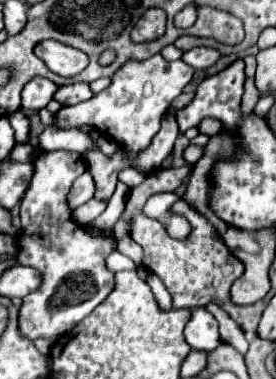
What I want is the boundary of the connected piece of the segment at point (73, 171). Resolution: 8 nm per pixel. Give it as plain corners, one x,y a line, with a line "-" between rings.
45,151
39,155
35,161
35,175
29,183
29,189
25,191
21,199
21,227
23,233
19,237
19,253
17,261
21,265
35,267
41,273
41,287
33,293
29,293
23,299
23,305
19,309
19,321
25,337
37,339
37,337
47,337
47,339
57,339
71,331
79,321
83,321
99,303
107,299
107,295
115,289
115,273
107,269
105,259
117,249
117,241
131,233
131,223
121,215
119,221
111,227
109,235
91,235
89,227
79,225
73,219
73,209
67,203
69,189
77,177
85,173
85,159
83,155
71,153
71,151

